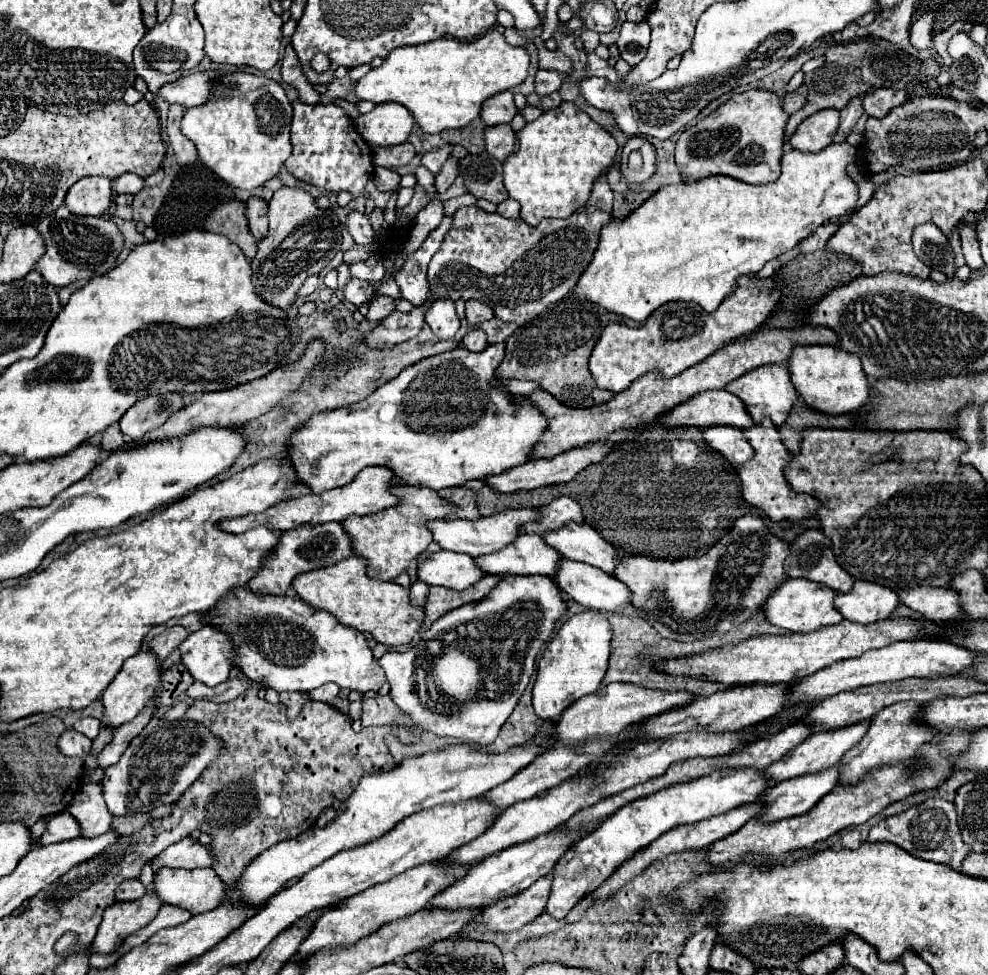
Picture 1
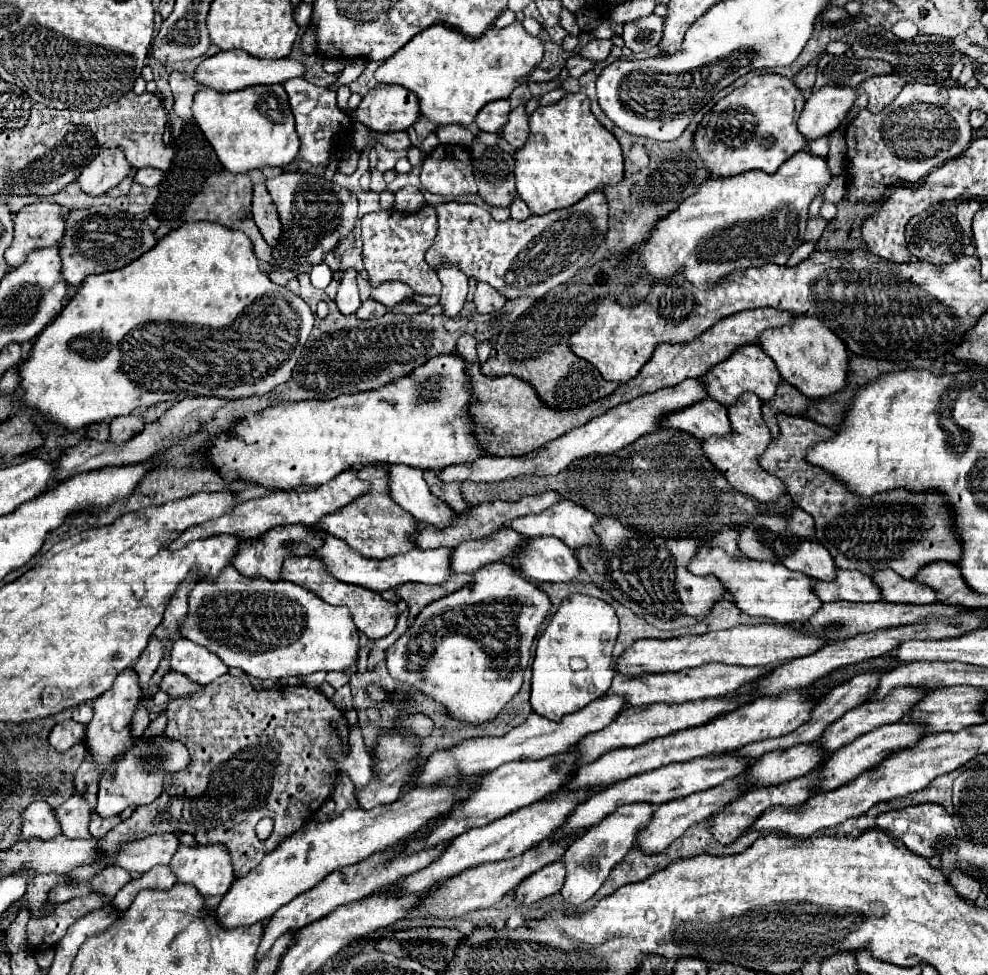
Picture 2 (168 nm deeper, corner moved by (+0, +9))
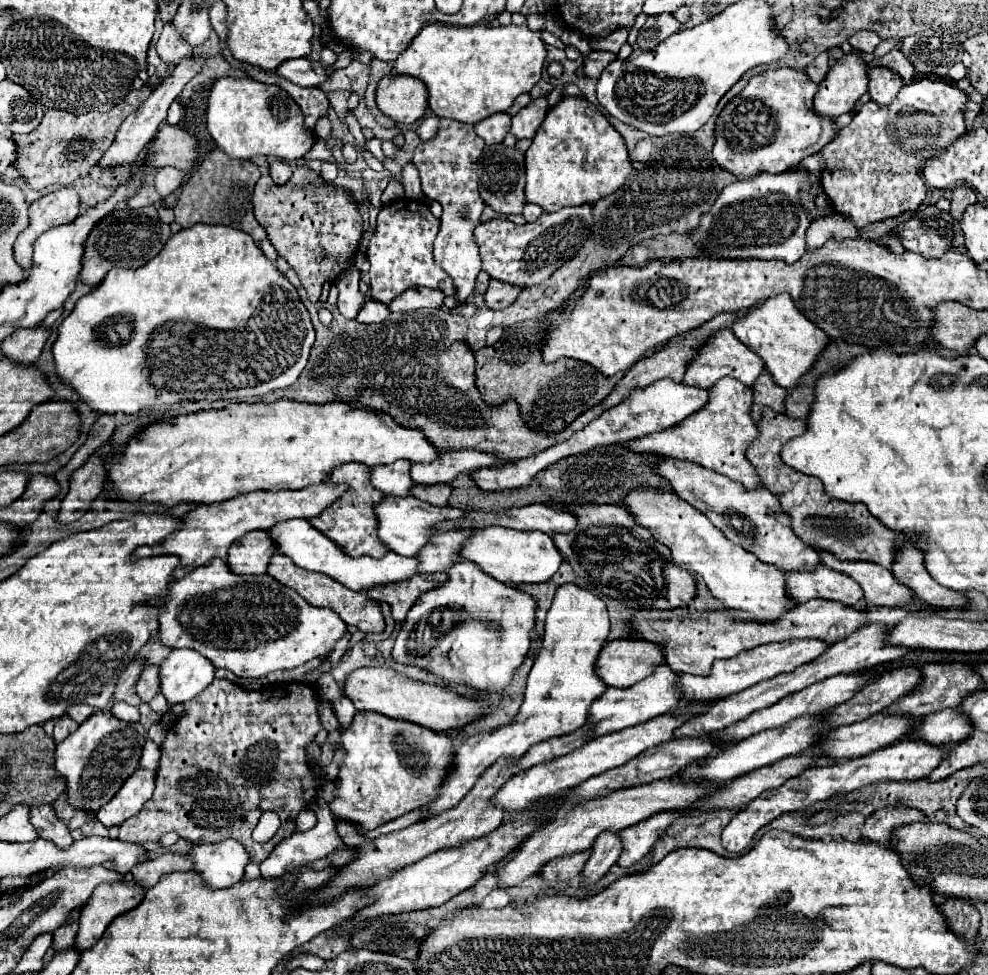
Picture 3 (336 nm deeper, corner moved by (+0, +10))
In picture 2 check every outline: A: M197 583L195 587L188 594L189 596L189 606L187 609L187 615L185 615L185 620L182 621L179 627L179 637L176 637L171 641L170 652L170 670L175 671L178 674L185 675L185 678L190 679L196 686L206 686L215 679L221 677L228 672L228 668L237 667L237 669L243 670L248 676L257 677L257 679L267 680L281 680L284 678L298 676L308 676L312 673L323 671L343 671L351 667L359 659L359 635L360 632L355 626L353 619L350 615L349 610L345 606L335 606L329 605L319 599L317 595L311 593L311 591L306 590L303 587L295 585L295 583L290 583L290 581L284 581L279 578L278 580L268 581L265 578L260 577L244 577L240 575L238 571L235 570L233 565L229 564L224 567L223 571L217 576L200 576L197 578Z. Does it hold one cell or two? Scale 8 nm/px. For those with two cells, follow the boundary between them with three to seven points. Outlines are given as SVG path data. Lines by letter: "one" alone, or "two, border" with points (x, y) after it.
A: two, border (179, 637), (187, 638), (210, 650), (227, 668)

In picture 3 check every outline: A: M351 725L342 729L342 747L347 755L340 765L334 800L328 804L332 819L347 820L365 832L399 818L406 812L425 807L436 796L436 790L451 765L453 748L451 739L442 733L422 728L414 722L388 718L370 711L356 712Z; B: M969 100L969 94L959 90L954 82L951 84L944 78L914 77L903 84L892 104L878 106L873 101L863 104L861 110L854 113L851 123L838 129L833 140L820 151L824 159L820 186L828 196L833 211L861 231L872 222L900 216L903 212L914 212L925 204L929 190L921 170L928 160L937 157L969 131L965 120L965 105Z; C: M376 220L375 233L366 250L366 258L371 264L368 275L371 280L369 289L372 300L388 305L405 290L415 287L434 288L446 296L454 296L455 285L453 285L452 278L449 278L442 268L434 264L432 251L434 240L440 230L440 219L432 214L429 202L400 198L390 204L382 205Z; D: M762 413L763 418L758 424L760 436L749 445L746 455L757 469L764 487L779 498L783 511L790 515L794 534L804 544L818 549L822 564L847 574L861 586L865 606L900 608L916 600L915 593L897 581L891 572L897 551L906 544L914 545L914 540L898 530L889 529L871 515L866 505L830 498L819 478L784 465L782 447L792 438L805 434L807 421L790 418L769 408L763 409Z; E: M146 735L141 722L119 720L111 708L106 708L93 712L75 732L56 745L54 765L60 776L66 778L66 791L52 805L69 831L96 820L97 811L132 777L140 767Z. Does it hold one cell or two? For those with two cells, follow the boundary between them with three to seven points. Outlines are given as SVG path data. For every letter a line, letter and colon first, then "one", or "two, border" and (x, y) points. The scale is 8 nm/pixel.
A: one
B: one
C: one
D: two, border (818, 550), (832, 553), (842, 560), (859, 559), (874, 561), (890, 570)
E: two, border (66, 792), (71, 805), (77, 808), (88, 809), (95, 813)

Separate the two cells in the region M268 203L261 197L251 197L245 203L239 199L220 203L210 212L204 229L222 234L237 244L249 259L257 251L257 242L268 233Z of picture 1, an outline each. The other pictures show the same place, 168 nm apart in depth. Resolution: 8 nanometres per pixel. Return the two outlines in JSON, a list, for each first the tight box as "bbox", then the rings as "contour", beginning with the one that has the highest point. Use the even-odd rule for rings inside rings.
[{"bbox":[244,197,268,241],"contour":[[[251,197],[244,203],[244,213],[251,234],[257,241],[268,233],[268,203],[261,197]]]},{"bbox":[204,199,257,259],"contour":[[[239,199],[220,203],[210,212],[204,229],[214,234],[222,234],[237,244],[237,247],[249,259],[253,259],[257,251],[257,240],[250,232],[244,213],[244,202]]]}]

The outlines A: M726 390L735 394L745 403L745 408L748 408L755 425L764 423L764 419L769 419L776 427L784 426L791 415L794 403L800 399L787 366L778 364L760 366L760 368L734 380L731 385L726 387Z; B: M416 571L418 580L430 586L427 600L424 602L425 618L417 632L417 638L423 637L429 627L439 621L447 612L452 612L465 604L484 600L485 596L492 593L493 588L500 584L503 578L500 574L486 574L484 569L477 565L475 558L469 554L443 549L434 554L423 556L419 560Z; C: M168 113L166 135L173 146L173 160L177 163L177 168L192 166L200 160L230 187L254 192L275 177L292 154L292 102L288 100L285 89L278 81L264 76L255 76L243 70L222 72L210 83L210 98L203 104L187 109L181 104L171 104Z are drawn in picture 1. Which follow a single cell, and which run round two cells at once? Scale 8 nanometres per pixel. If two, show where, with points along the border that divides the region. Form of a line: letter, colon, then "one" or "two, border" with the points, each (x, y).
A: one
B: two, border (486, 574), (464, 589), (453, 589), (445, 585), (432, 585), (430, 587)
C: two, border (186, 109), (182, 113), (179, 129), (194, 145), (199, 159)

